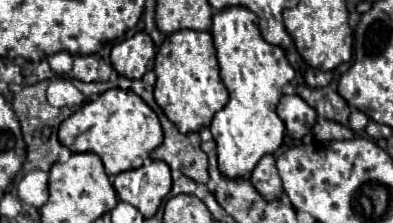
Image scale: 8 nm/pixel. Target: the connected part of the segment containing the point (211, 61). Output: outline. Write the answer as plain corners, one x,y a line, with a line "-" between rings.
181,29
171,33
157,51
153,71
157,75
155,101
181,133
195,133
207,127
213,115
229,101
229,93
219,77
219,63
209,31

